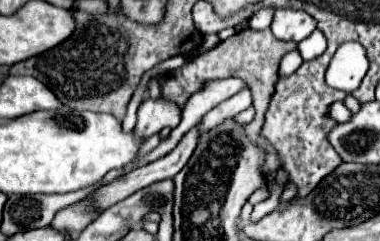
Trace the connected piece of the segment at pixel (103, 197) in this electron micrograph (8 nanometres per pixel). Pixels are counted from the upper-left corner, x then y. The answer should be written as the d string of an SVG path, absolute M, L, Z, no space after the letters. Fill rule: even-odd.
M198 125L192 127L182 137L182 141L176 145L176 149L170 151L168 155L164 155L158 161L148 163L148 165L144 165L144 167L120 177L120 179L112 181L110 185L102 187L100 191L96 191L94 199L96 199L98 209L104 211L110 205L118 203L120 199L126 199L128 195L152 185L152 183L158 183L158 181L164 181L164 179L172 179L184 167L184 163L190 159L192 151L196 149L196 141L198 141Z

